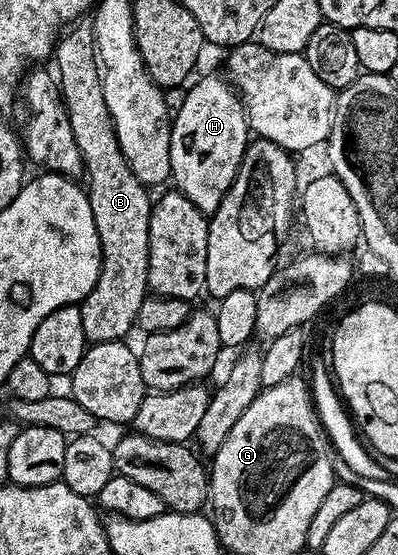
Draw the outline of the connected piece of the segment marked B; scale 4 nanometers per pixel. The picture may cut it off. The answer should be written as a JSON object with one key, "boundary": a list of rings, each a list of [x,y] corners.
{"boundary":[[[74,24],[59,37],[52,55],[53,69],[62,88],[62,103],[70,113],[72,136],[80,148],[80,156],[85,173],[90,174],[88,193],[92,204],[92,220],[96,220],[96,232],[100,236],[100,252],[102,253],[102,271],[96,280],[96,288],[88,292],[88,296],[80,303],[84,320],[84,336],[87,343],[116,342],[125,339],[126,333],[135,329],[140,312],[140,304],[148,297],[148,256],[150,241],[150,211],[152,209],[151,191],[142,185],[126,163],[126,157],[118,143],[118,137],[112,124],[112,116],[108,112],[108,104],[104,104],[104,88],[102,87],[102,71],[98,68],[98,50],[94,46],[93,25]]]}

